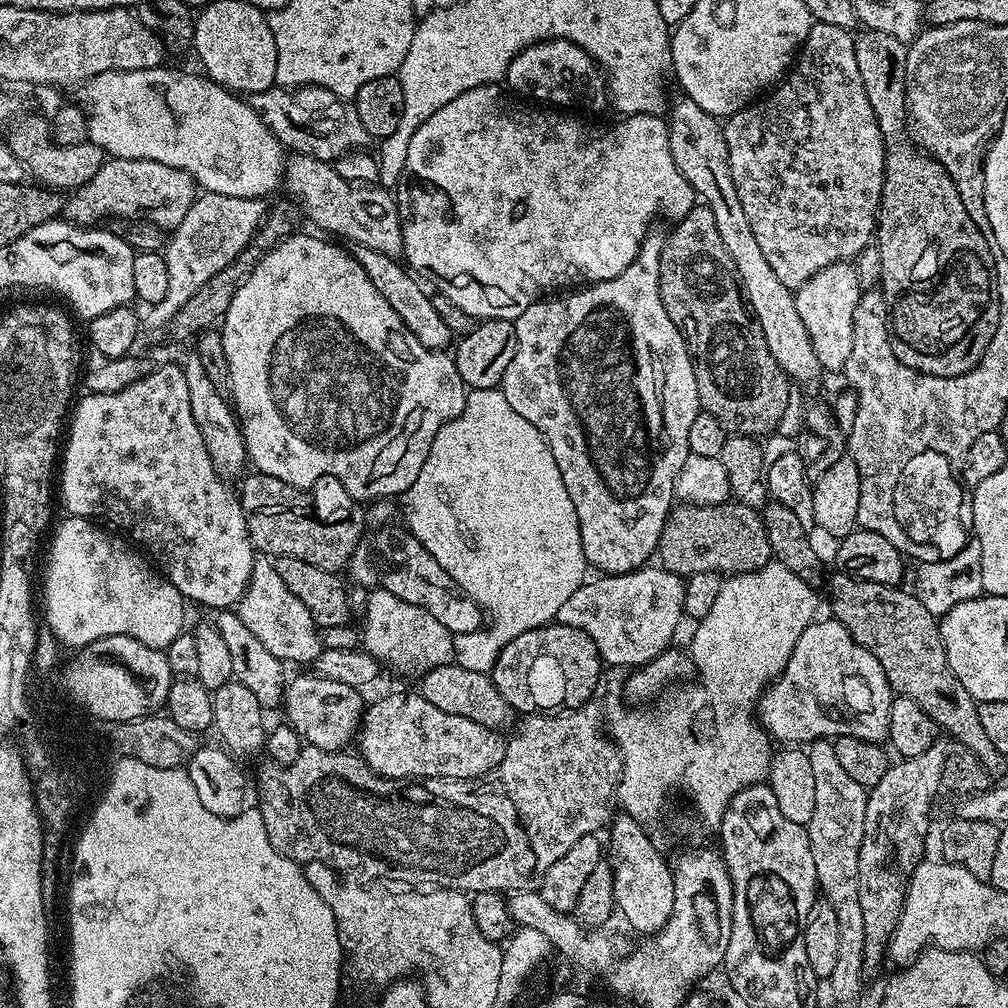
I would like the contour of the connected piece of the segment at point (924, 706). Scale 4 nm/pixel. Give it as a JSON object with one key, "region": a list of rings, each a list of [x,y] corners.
{"region":[[[839,570],[833,573],[826,580],[826,588],[832,591],[831,615],[850,630],[858,646],[878,658],[878,666],[882,666],[893,693],[910,698],[933,720],[937,729],[947,733],[955,743],[966,746],[989,774],[996,774],[1006,760],[1005,753],[999,752],[994,742],[986,738],[986,730],[982,730],[978,718],[977,701],[958,682],[954,670],[950,670],[938,617],[926,610],[911,591],[903,592],[903,587],[866,582]]]}

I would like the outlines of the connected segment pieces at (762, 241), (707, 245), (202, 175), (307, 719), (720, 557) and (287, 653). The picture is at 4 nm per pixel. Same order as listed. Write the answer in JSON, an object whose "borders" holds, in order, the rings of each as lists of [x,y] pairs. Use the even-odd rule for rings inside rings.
{"borders":[[[[813,23],[810,34],[804,40],[804,47],[798,53],[798,59],[783,83],[759,102],[749,104],[742,111],[734,113],[723,121],[724,137],[730,158],[730,174],[734,178],[734,190],[738,190],[742,210],[746,210],[746,218],[750,218],[750,227],[754,229],[754,238],[758,241],[762,254],[766,254],[766,262],[774,266],[774,274],[778,274],[779,280],[793,290],[802,287],[809,278],[818,274],[818,270],[856,258],[852,256],[858,255],[874,240],[880,211],[880,195],[884,189],[884,139],[882,130],[878,126],[878,118],[874,118],[874,106],[870,106],[870,98],[866,98],[866,86],[862,86],[862,74],[858,74],[856,57],[858,44],[857,41],[852,41],[852,37],[854,36],[851,31],[836,25]]],[[[694,206],[684,216],[675,221],[676,229],[667,233],[664,249],[660,255],[660,293],[666,314],[678,326],[692,354],[696,366],[696,381],[700,395],[700,407],[708,412],[730,434],[763,438],[780,424],[780,419],[788,412],[788,387],[790,381],[766,346],[766,338],[761,336],[742,295],[736,279],[736,269],[732,267],[730,254],[722,246],[722,237],[714,223],[714,214],[703,206]]],[[[161,66],[158,68],[147,68],[146,70],[122,70],[121,72],[103,72],[97,76],[92,76],[89,80],[83,81],[79,89],[79,107],[83,108],[85,116],[88,118],[88,140],[99,146],[109,157],[118,160],[149,160],[150,162],[162,162],[162,166],[174,166],[186,170],[195,178],[197,185],[204,192],[213,192],[223,196],[233,196],[234,198],[268,198],[275,188],[281,187],[284,178],[284,165],[286,163],[286,149],[281,144],[271,130],[262,122],[262,118],[252,109],[251,103],[247,99],[241,98],[234,91],[229,91],[215,81],[209,79],[204,74],[195,76],[192,72],[179,72],[176,68]]],[[[315,674],[309,676],[296,676],[287,681],[284,690],[284,702],[282,712],[285,712],[287,723],[301,736],[311,747],[321,748],[327,752],[339,752],[347,749],[348,743],[353,743],[354,737],[360,731],[360,725],[364,718],[366,700],[363,700],[361,689],[346,686],[346,682],[330,682],[330,678],[322,678]]],[[[725,502],[714,506],[698,506],[697,504],[681,503],[668,513],[666,526],[662,526],[660,545],[656,547],[659,567],[685,578],[696,576],[699,572],[753,572],[766,566],[772,559],[772,547],[766,538],[764,517],[748,504],[732,504]]],[[[263,554],[257,555],[248,589],[244,591],[244,597],[240,599],[238,611],[242,622],[274,658],[292,664],[315,665],[322,651],[322,632],[317,628],[310,610],[290,594],[286,582],[278,574],[273,557]],[[292,663],[292,664],[291,664]]]]}

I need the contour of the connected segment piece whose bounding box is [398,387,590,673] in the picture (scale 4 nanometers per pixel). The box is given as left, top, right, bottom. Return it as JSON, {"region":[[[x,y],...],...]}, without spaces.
{"region":[[[499,387],[473,388],[468,392],[462,414],[445,424],[434,438],[430,454],[426,462],[422,462],[422,470],[418,470],[418,478],[414,478],[412,485],[399,497],[398,508],[402,516],[404,512],[403,523],[408,531],[418,538],[418,542],[422,542],[422,546],[426,546],[426,550],[430,550],[430,554],[434,554],[434,562],[438,562],[438,566],[442,566],[442,570],[446,570],[446,574],[454,578],[456,585],[467,596],[474,598],[474,602],[488,619],[486,626],[482,626],[477,632],[453,635],[452,654],[455,663],[461,664],[466,670],[491,673],[498,654],[502,654],[507,644],[514,642],[518,634],[526,634],[526,630],[553,623],[566,598],[570,598],[570,594],[574,594],[574,590],[578,590],[578,586],[585,583],[584,571],[589,571],[590,565],[582,550],[578,514],[574,510],[574,502],[570,502],[570,494],[566,494],[566,482],[562,482],[562,474],[558,474],[558,462],[554,462],[554,454],[550,454],[544,435],[530,422],[526,422],[526,418],[522,418],[522,414],[518,414],[518,410],[510,406],[510,402],[506,402],[506,394]]]}

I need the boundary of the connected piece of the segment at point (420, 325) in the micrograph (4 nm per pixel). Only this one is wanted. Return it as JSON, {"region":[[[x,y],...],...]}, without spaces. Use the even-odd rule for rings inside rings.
{"region":[[[357,247],[354,255],[362,270],[366,270],[370,282],[374,282],[374,290],[378,290],[378,294],[382,294],[386,302],[390,302],[390,310],[394,310],[394,314],[402,318],[406,330],[410,330],[410,334],[414,334],[414,338],[418,338],[422,346],[444,350],[448,343],[453,343],[452,331],[446,326],[446,322],[442,322],[442,314],[438,314],[433,297],[424,293],[425,285],[397,257],[362,247]]]}

